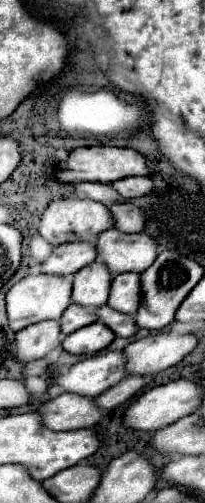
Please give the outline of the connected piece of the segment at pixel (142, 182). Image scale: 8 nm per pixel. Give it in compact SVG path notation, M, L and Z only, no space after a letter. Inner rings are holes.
M126 177L126 179L120 179L120 181L112 183L112 187L124 199L134 199L134 197L144 197L144 195L152 193L154 183L152 183L150 177Z

